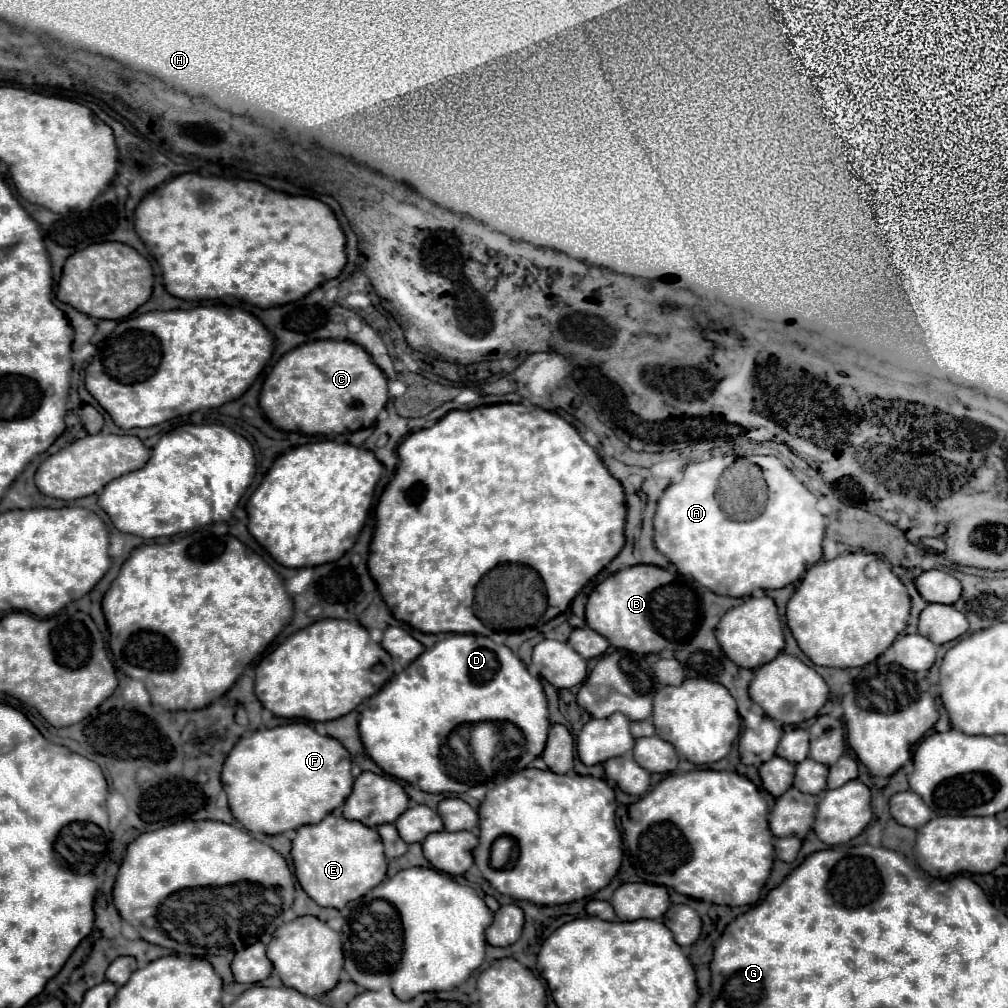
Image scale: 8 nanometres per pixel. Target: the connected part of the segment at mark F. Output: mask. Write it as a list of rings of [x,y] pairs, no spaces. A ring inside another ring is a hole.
[[[286,724],[270,730],[258,730],[248,738],[240,738],[224,762],[222,784],[234,818],[246,830],[260,834],[282,834],[286,830],[296,830],[302,824],[318,824],[334,808],[344,804],[354,784],[350,764],[348,750],[336,738],[320,736],[310,724]]]

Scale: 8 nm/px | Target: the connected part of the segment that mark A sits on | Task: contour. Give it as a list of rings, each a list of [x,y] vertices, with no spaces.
[[[734,456],[710,458],[704,462],[694,462],[684,468],[680,482],[670,484],[662,498],[658,500],[658,510],[654,516],[654,546],[676,566],[680,574],[694,580],[700,586],[712,590],[720,596],[742,598],[750,596],[756,588],[772,590],[784,588],[796,582],[808,566],[816,564],[822,558],[822,541],[824,540],[824,516],[816,508],[816,496],[794,478],[794,474],[776,458],[776,456],[752,456],[752,462],[758,464],[764,472],[768,484],[768,502],[764,512],[750,522],[730,520],[718,506],[716,486],[724,468]]]

